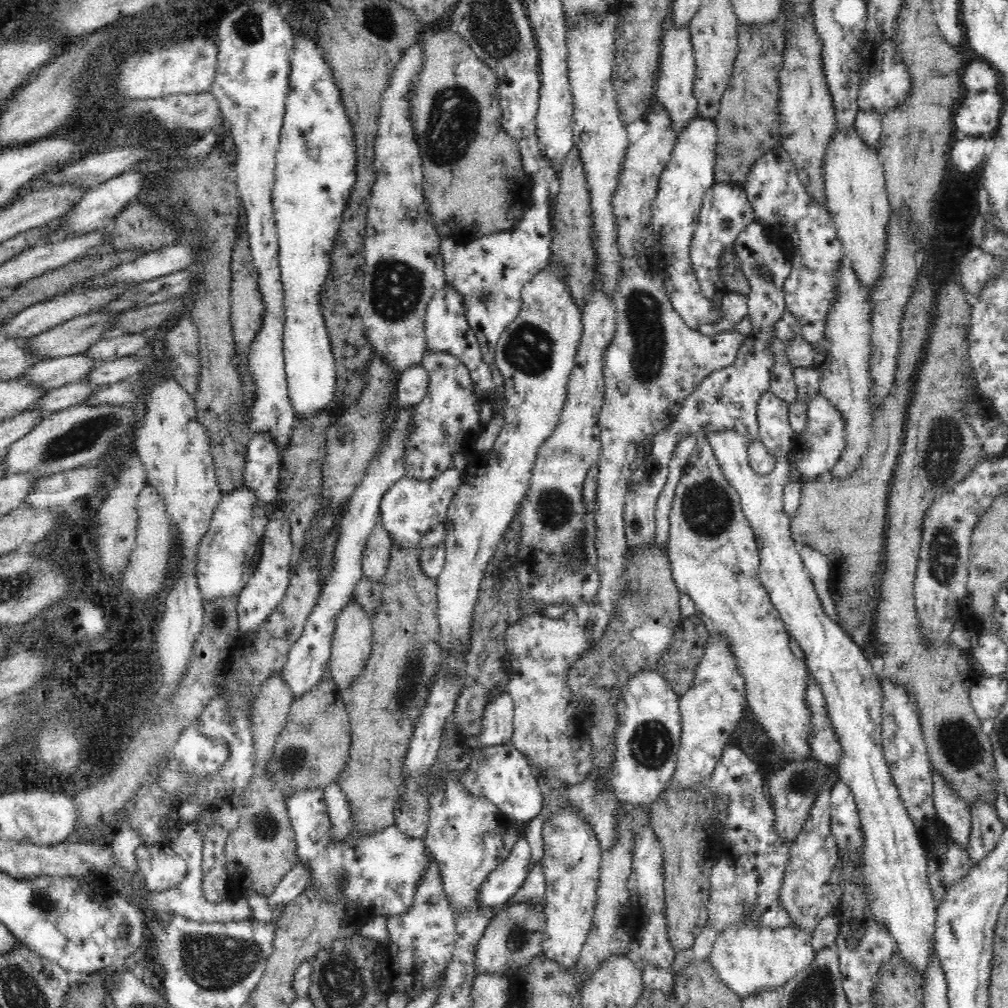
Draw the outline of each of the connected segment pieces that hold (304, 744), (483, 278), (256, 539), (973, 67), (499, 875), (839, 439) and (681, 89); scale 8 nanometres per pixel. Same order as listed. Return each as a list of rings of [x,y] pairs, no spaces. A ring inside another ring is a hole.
[[[332,678],[322,679],[290,705],[286,724],[277,738],[267,772],[280,787],[284,800],[306,790],[325,789],[344,770],[351,747],[349,714],[341,698],[339,686]]]
[[[543,148],[541,152],[544,156],[542,166],[530,176],[530,206],[512,230],[488,234],[464,245],[452,237],[441,239],[446,280],[462,294],[468,324],[475,332],[483,359],[488,363],[495,362],[498,339],[521,311],[524,285],[547,268],[552,252],[554,197],[550,195],[550,182],[556,178],[556,169],[551,159],[546,158]]]
[[[248,486],[236,488],[232,494],[223,496],[213,514],[210,528],[198,547],[195,575],[205,601],[238,596],[242,592],[261,558],[259,543],[268,524],[269,518],[263,510],[263,504]]]
[[[988,61],[970,62],[962,74],[963,90],[968,95],[995,91],[1000,80],[1000,75]]]
[[[522,835],[514,843],[510,856],[498,865],[478,890],[478,905],[492,907],[507,904],[522,888],[530,871],[531,846]]]
[[[821,392],[809,398],[806,428],[794,437],[794,443],[789,456],[797,478],[804,481],[819,480],[838,462],[846,446],[845,418]]]
[[[670,26],[664,30],[662,50],[659,61],[659,76],[655,85],[655,95],[664,109],[670,113],[672,125],[676,129],[676,136],[699,112],[698,101],[694,96],[694,80],[696,75],[696,61],[689,26]]]

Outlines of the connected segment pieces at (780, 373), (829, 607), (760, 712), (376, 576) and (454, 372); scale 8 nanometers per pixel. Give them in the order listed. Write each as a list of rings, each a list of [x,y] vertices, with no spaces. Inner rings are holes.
[[[774,339],[769,344],[769,350],[771,350],[774,361],[773,367],[770,369],[771,387],[769,391],[792,406],[798,398],[798,391],[796,391],[796,385],[794,384],[794,367],[791,366],[786,356],[782,340]]]
[[[808,546],[800,548],[801,560],[804,562],[804,567],[808,574],[811,575],[811,580],[815,584],[815,589],[823,606],[824,612],[834,620],[837,616],[837,610],[833,598],[830,594],[830,574],[832,565],[828,565],[830,560],[824,557],[822,553],[808,549]]]
[[[700,433],[695,437],[697,438],[697,443],[695,449],[687,458],[687,463],[683,466],[683,471],[681,472],[681,477],[676,488],[676,494],[670,513],[670,538],[666,551],[671,563],[673,579],[681,594],[687,594],[695,602],[696,614],[698,615],[698,618],[700,618],[700,621],[702,621],[702,625],[706,627],[706,631],[708,631],[710,637],[720,635],[722,639],[728,641],[729,649],[737,660],[737,669],[745,680],[745,697],[747,705],[750,706],[750,710],[752,710],[754,716],[756,716],[757,722],[765,729],[767,736],[772,739],[772,742],[774,742],[778,748],[780,748],[782,756],[788,760],[788,763],[802,763],[802,760],[813,760],[812,753],[810,753],[810,745],[808,745],[808,738],[810,738],[810,709],[808,709],[808,705],[806,705],[806,682],[810,675],[808,672],[808,665],[800,663],[800,660],[797,659],[796,655],[793,653],[789,643],[791,638],[790,634],[786,631],[780,613],[771,603],[768,591],[761,583],[759,577],[759,551],[756,544],[756,536],[752,531],[750,523],[748,523],[748,520],[746,519],[746,515],[744,515],[738,492],[736,492],[724,476],[723,470],[718,464],[715,452],[708,442],[707,436],[704,435],[704,433]]]
[[[379,512],[377,526],[373,534],[370,534],[365,546],[365,552],[362,558],[363,576],[372,580],[381,580],[386,574],[387,567],[390,565],[390,550],[392,536],[382,525],[382,515]]]
[[[426,349],[421,365],[428,371],[428,392],[414,406],[412,430],[404,446],[404,469],[406,469],[404,474],[428,481],[450,467],[463,472],[470,466],[478,457],[475,444],[485,425],[480,422],[481,401],[473,395],[475,385],[470,371],[460,358],[444,351]]]

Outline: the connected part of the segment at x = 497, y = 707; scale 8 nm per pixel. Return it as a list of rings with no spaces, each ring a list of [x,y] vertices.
[[[503,692],[488,702],[482,718],[482,732],[478,734],[480,746],[491,747],[505,745],[511,742],[514,725],[513,716],[515,704],[511,694]]]

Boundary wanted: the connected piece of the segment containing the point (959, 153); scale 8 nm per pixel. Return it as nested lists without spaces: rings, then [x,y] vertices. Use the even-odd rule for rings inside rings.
[[[986,137],[955,139],[949,156],[950,165],[960,172],[972,172],[976,168],[980,170],[986,158]]]

